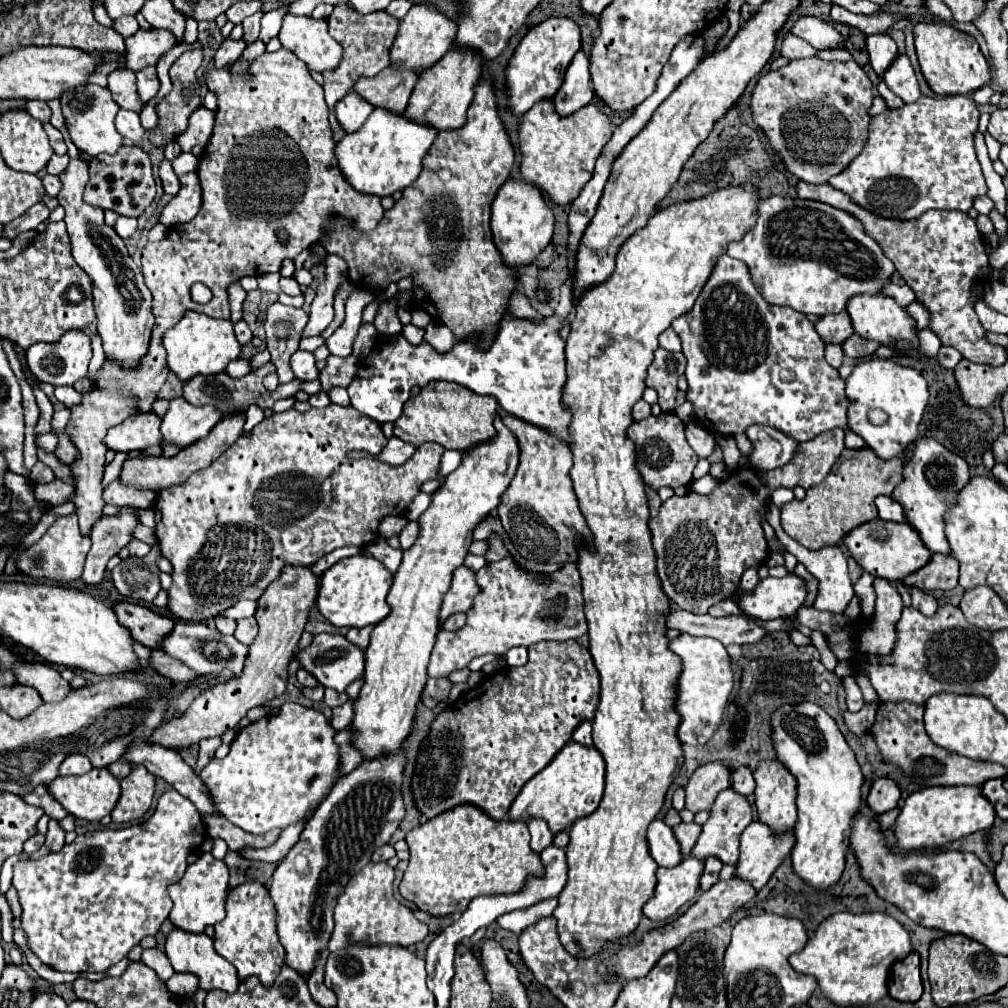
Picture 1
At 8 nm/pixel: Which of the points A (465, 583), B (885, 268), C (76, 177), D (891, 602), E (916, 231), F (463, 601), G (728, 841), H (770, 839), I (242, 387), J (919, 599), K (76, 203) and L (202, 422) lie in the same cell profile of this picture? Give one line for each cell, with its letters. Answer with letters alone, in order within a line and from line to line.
A F
B
C K
D
E
G
H
I
J
L

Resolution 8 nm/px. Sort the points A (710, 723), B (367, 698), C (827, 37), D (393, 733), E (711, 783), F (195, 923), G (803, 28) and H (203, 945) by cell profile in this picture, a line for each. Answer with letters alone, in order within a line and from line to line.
A
B D
C G
E
F
H

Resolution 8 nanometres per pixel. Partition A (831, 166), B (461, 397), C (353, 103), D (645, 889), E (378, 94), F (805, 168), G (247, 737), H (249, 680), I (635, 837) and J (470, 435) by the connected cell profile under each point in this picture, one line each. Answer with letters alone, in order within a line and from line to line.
A F
B J
C
D I
E
G
H

